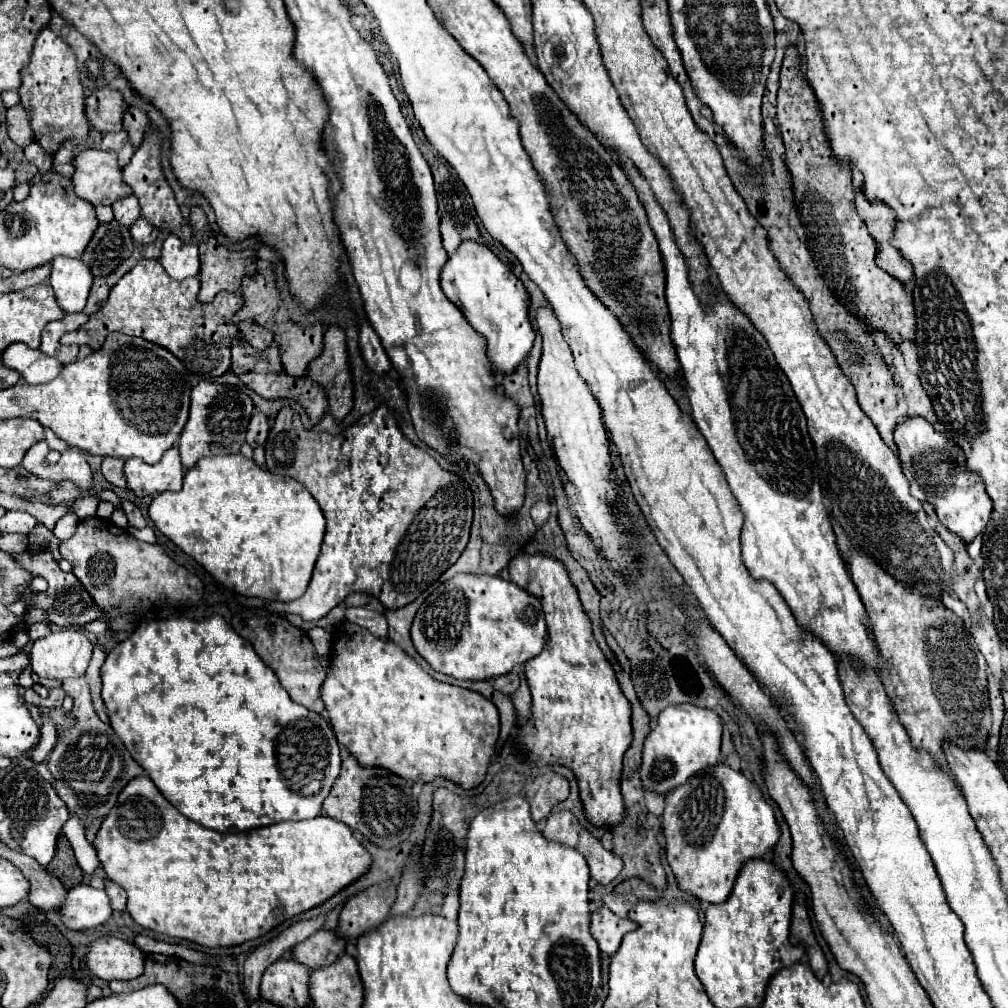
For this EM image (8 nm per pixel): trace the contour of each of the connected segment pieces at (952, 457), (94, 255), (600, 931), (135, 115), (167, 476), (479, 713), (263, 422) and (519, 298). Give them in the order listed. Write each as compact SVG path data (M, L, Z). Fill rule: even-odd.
M920 416L900 422L894 430L894 442L898 446L902 472L912 488L912 496L932 504L938 520L964 542L970 542L982 534L992 514L992 500L988 498L980 476L972 474L964 466L964 452L960 452L960 446L948 440L946 434L938 432L930 420Z
M112 220L98 226L96 234L82 254L82 262L92 270L94 276L106 278L132 254L132 250L134 244L128 228Z
M600 906L594 914L592 914L592 924L590 924L590 932L594 936L594 940L598 942L600 950L608 956L612 956L624 934L636 930L636 922L628 920L628 918L618 918L616 914L612 914L612 910L608 910L606 906Z
M128 108L124 112L124 122L122 122L124 130L128 132L128 138L132 142L134 148L138 148L142 144L142 138L144 138L144 132L148 128L148 116L146 112L138 110L138 108Z
M170 448L158 464L144 464L140 458L128 458L124 464L124 476L128 488L136 496L156 496L166 490L180 490L184 468L178 456L178 448Z
M344 622L338 630L332 668L322 684L322 700L330 714L338 742L360 762L360 766L380 766L412 782L432 782L446 778L464 790L478 786L488 770L500 732L496 706L478 692L444 684L424 672L400 646L374 638L366 628Z
M256 410L256 412L252 414L250 424L248 424L246 442L248 442L252 448L262 446L262 444L266 442L266 438L268 438L268 430L270 430L270 426L268 426L268 418L266 418L262 412Z
M460 242L440 274L444 294L462 310L476 332L488 340L488 358L494 370L512 372L528 356L534 344L534 330L528 318L530 296L524 284L484 244Z

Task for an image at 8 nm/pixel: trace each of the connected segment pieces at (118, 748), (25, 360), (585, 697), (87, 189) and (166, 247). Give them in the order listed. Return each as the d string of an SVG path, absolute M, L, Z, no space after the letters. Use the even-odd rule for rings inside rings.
M68 678L62 682L62 688L74 700L74 706L70 710L74 726L60 734L60 740L50 752L46 766L54 776L54 790L70 810L70 816L76 816L82 822L84 830L88 830L94 822L108 816L108 810L112 810L112 806L116 804L120 790L132 778L142 776L146 772L130 756L116 732L96 716L90 702L86 678Z
M22 342L10 344L4 354L4 364L22 374L28 384L44 384L56 378L62 370L62 364L56 358L46 356L40 350L32 350Z
M518 554L512 560L512 564L508 564L508 570L510 582L518 584L520 588L528 590L532 596L540 600L548 624L548 642L542 654L524 664L524 674L532 692L532 714L518 730L518 736L522 736L526 744L526 750L522 750L522 754L534 760L538 766L560 764L570 768L580 786L580 798L584 804L586 820L594 826L616 826L624 820L626 814L624 800L620 794L620 774L622 774L622 756L632 742L630 702L624 698L610 662L606 660L606 656L602 654L602 650L594 640L590 620L582 610L578 592L572 586L568 572L564 570L564 564L544 554L534 554L526 558L520 558Z
M82 150L74 158L74 168L74 192L94 206L112 206L116 200L132 194L122 182L122 170L118 168L114 152Z
M170 234L162 244L160 264L174 280L184 280L190 276L198 276L200 258L196 244L184 244L180 238Z

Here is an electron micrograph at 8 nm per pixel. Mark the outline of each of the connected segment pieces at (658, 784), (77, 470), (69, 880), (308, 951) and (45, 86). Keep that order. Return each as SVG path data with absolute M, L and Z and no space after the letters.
M690 704L668 706L658 716L656 728L646 736L644 742L642 766L640 766L640 778L644 790L656 794L668 794L676 786L684 784L692 774L708 766L720 764L722 762L720 736L722 736L722 724L716 712Z
M68 448L66 452L62 452L60 460L48 466L48 474L54 474L54 480L74 482L82 492L88 492L94 488L92 470L78 448Z
M62 834L58 838L58 850L56 850L56 856L54 860L48 864L46 868L50 874L58 876L60 882L66 886L66 888L72 888L76 884L80 884L84 880L84 872L80 870L78 862L76 862L76 856L72 852L72 846L70 842L66 840L66 836Z
M318 930L312 934L312 938L306 938L304 942L296 944L292 948L292 958L310 970L318 970L324 966L330 966L342 952L346 950L346 940L340 938L336 932Z
M44 28L34 42L30 64L22 70L22 86L18 88L18 94L20 104L28 110L34 140L44 152L54 154L66 140L72 140L74 146L86 142L90 126L84 118L84 88L78 78L76 56L50 28Z

